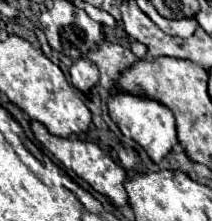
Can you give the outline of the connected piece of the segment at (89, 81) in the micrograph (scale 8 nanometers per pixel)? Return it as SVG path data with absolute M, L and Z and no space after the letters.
M87 58L75 60L69 72L71 72L71 84L81 92L89 92L99 82L99 68Z

